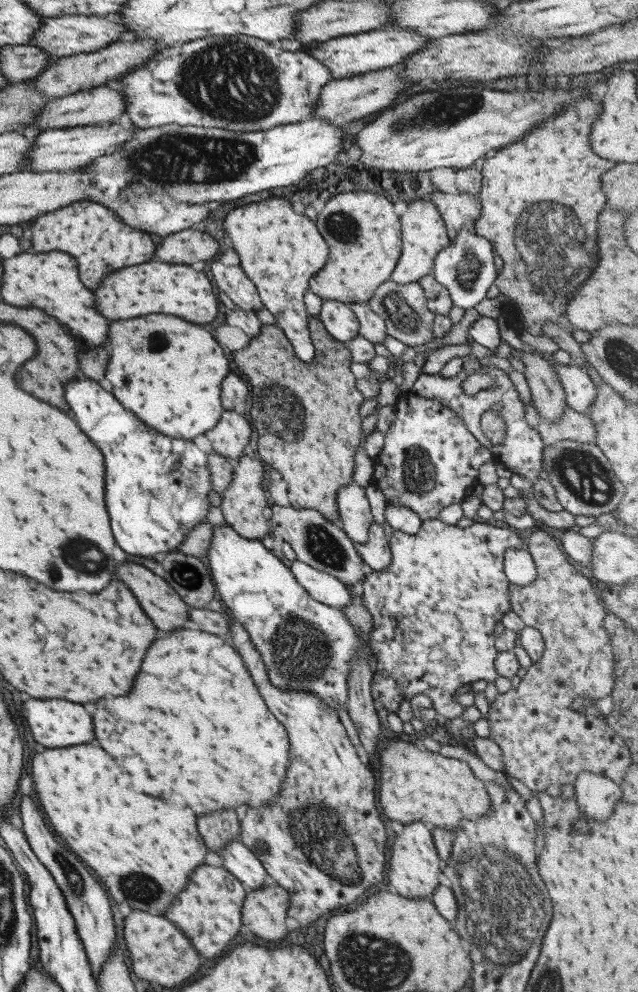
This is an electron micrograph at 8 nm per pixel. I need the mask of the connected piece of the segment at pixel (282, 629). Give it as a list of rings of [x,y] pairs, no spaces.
[[[216,525],[213,528],[211,545],[203,560],[212,571],[214,585],[225,610],[248,631],[253,646],[261,654],[268,676],[276,688],[284,692],[316,694],[323,699],[323,703],[336,711],[335,706],[345,708],[348,700],[347,678],[351,667],[350,659],[359,659],[359,652],[366,651],[373,674],[379,669],[375,654],[371,652],[368,634],[357,632],[340,608],[326,606],[314,600],[294,579],[290,568],[274,556],[272,551],[266,549],[260,540],[244,538],[230,525]]]

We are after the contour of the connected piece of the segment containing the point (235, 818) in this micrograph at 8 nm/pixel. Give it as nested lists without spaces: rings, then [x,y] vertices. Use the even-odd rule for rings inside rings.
[[[224,810],[212,816],[198,816],[198,832],[206,845],[216,853],[234,839],[240,840],[240,812]]]

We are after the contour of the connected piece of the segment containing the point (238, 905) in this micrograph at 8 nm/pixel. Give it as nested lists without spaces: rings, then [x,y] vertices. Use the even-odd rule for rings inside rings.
[[[204,863],[195,868],[182,892],[178,893],[170,908],[164,912],[164,918],[172,920],[190,938],[196,952],[204,954],[206,958],[218,958],[228,950],[240,932],[243,924],[241,910],[246,893],[243,883],[230,871]]]

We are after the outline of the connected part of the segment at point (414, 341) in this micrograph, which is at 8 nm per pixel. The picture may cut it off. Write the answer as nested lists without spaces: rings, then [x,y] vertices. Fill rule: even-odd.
[[[388,279],[384,281],[376,290],[366,304],[384,319],[387,334],[400,340],[407,346],[418,346],[430,342],[433,335],[434,314],[424,301],[425,292],[418,282],[409,282],[408,284],[398,284]]]

